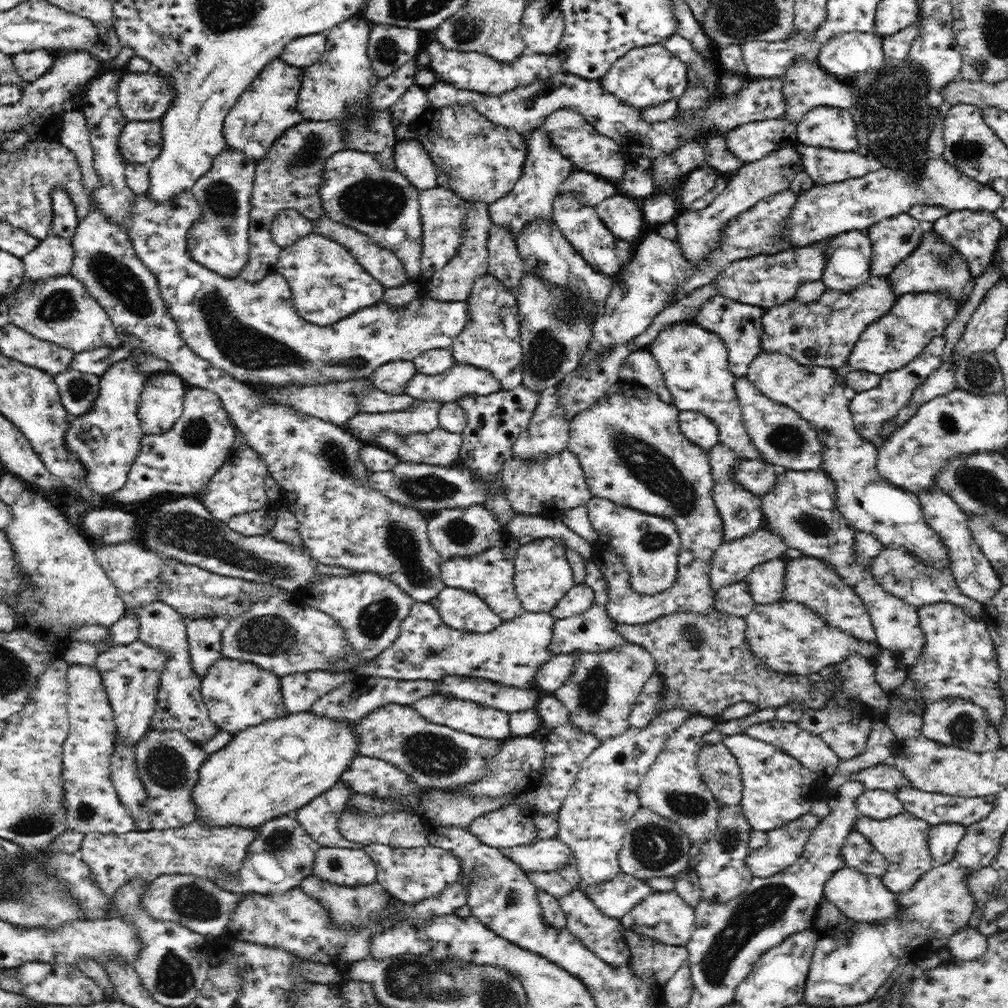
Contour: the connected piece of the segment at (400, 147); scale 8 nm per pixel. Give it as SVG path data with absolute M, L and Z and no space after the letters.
M412 137L395 142L393 166L404 173L420 191L439 185L439 171L429 159L424 147Z

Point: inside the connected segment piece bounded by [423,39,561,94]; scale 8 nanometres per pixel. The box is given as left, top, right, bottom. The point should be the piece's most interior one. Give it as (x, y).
(478, 71)

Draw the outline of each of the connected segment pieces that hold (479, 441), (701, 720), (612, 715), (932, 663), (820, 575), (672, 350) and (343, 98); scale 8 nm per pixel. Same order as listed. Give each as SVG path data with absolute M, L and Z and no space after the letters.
M522 384L503 390L500 396L470 392L458 395L455 401L465 412L467 423L461 432L463 442L457 462L484 475L484 479L493 479L501 464L508 457L514 456L514 443L534 418L543 393L540 389L528 388L528 385Z
M690 715L674 727L674 732L664 740L664 748L652 761L648 773L642 778L637 790L641 805L654 809L678 823L694 843L690 864L695 865L699 854L698 840L709 833L716 824L717 802L715 796L704 781L701 772L700 754L708 744L705 737L713 732L716 724L713 716Z
M622 641L619 645L612 645L610 648L598 649L597 651L577 648L569 653L569 656L571 656L571 673L553 694L560 700L560 703L568 708L571 720L583 730L587 732L590 730L597 734L601 740L625 732L630 726L628 725L628 716L636 704L636 697L642 690L644 683L655 672L655 658L651 652L640 644Z
M936 601L918 607L920 624L926 632L924 660L912 667L912 675L928 700L943 696L962 696L972 698L987 709L995 726L1001 722L1004 712L1002 697L997 698L999 674L997 674L996 655L993 640L984 620L972 615L962 605L952 601Z
M802 555L788 560L786 568L786 590L784 599L804 601L810 607L820 612L830 623L840 625L842 629L864 639L874 639L875 630L871 623L868 607L864 604L856 589L848 584L834 565L822 557Z
M695 320L670 322L646 349L652 353L672 395L671 402L680 410L698 409L708 413L720 431L720 441L736 449L747 459L759 457L753 447L741 419L741 408L736 392L736 378L729 370L729 350L715 332L708 330Z
M358 14L325 33L325 51L320 60L304 67L304 80L297 102L298 112L306 120L330 120L339 117L356 99L363 99L376 77L367 57L367 44L374 22Z

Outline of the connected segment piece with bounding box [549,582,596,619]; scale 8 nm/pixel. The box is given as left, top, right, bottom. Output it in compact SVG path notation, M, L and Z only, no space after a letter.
M585 582L574 583L568 592L549 610L553 618L569 617L582 614L596 598L594 589Z

